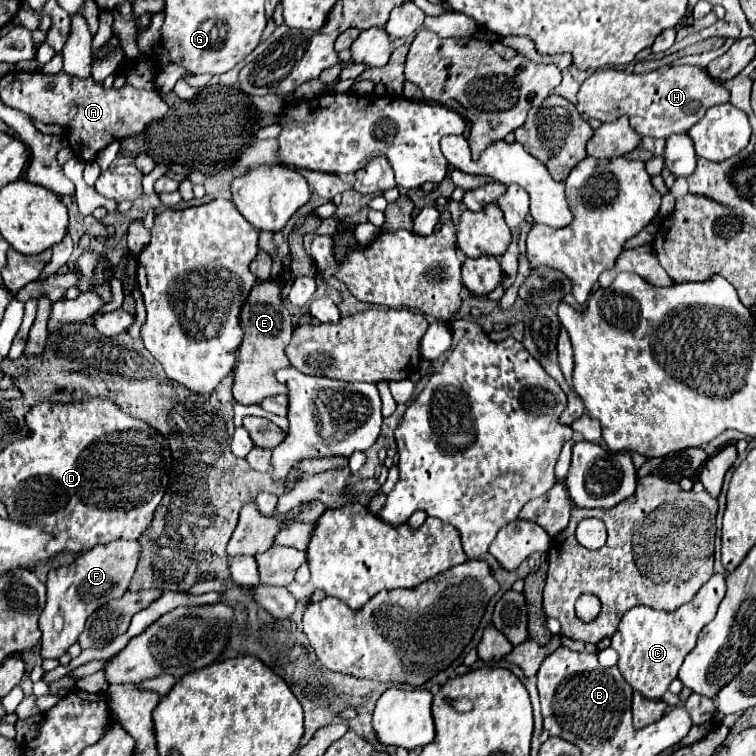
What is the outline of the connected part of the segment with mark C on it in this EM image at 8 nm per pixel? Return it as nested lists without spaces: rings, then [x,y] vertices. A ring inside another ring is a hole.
[[[713,573],[689,603],[671,613],[655,611],[651,607],[629,609],[623,615],[615,635],[611,637],[611,647],[619,653],[617,667],[625,681],[643,697],[661,697],[669,689],[669,683],[677,677],[677,671],[687,653],[691,653],[695,647],[699,631],[711,621],[711,617],[715,617],[725,591],[725,575]]]

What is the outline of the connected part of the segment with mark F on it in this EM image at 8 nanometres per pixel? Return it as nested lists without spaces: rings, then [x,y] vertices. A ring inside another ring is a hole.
[[[117,539],[105,545],[93,547],[85,555],[81,555],[71,565],[61,565],[49,571],[47,577],[47,605],[39,617],[41,637],[41,657],[43,659],[59,659],[67,649],[77,643],[79,633],[85,627],[87,617],[111,599],[119,599],[135,573],[135,565],[139,559],[139,545],[135,541]]]

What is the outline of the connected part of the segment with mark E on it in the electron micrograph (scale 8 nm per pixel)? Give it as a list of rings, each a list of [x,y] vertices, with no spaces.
[[[273,281],[257,283],[239,313],[239,325],[243,325],[243,341],[239,345],[239,357],[235,365],[233,399],[241,405],[255,405],[261,403],[261,399],[265,397],[287,393],[287,389],[273,377],[277,369],[289,367],[285,347],[289,345],[293,333],[291,315],[283,305],[279,291],[281,287]]]

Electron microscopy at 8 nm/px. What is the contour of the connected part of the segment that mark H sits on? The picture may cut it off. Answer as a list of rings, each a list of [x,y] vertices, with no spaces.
[[[673,65],[673,67],[663,67],[645,75],[635,75],[623,69],[599,69],[595,73],[591,73],[577,95],[577,109],[585,115],[585,117],[593,117],[599,119],[601,123],[611,123],[617,121],[621,115],[627,115],[631,121],[631,127],[639,133],[639,135],[649,135],[649,137],[669,137],[671,133],[685,133],[691,125],[695,125],[709,107],[713,105],[721,105],[729,101],[729,91],[715,79],[709,77],[709,73],[697,65]]]

